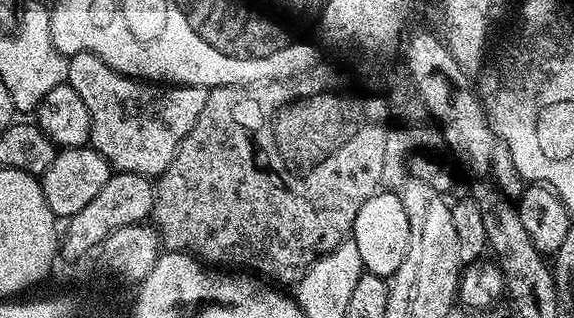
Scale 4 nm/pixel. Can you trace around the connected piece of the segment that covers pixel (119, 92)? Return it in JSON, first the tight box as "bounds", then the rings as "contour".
{"bounds":[67,52,209,176],"contour":[[[79,52],[78,54],[68,55],[69,63],[67,64],[67,85],[75,88],[75,92],[79,92],[79,96],[83,100],[83,104],[87,104],[87,112],[91,112],[91,132],[89,133],[89,145],[99,152],[99,156],[103,156],[103,160],[109,162],[110,167],[114,171],[122,174],[144,174],[146,176],[160,176],[167,168],[167,164],[171,164],[171,160],[175,160],[175,152],[179,148],[179,144],[183,140],[183,136],[187,136],[187,132],[191,132],[191,127],[195,124],[195,120],[199,117],[199,111],[203,108],[203,104],[207,101],[209,90],[203,86],[175,86],[172,84],[154,84],[139,78],[128,78],[119,72],[115,72],[115,68],[111,68],[107,64],[103,64],[103,60],[99,60],[99,56],[95,56],[91,52]]]}

